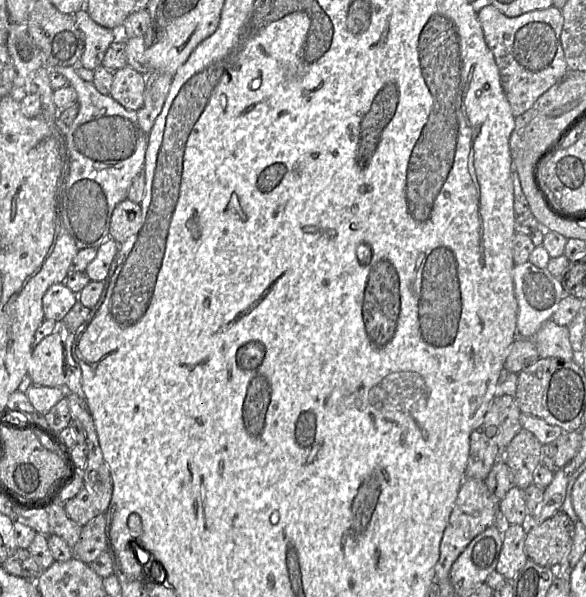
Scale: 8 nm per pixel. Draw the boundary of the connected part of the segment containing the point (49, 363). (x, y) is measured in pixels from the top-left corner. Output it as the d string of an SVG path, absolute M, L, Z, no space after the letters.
M56 330L33 346L28 375L33 385L64 387L64 347L61 335Z

